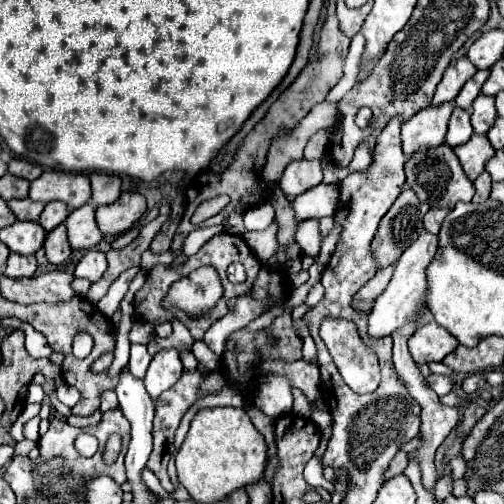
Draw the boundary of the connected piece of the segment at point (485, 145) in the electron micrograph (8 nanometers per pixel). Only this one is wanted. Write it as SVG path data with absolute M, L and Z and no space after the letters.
M471 135L471 139L463 145L453 147L455 155L461 161L461 167L465 171L465 175L473 181L477 175L483 173L485 163L495 155L495 149L491 147L489 139L485 135Z

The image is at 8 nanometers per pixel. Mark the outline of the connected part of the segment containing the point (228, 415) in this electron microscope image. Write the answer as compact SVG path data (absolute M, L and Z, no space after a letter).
M235 407L201 409L191 421L187 437L175 455L177 475L183 487L197 503L221 501L235 489L245 487L263 475L267 459L265 451L267 447L263 435L253 427L249 415L243 409Z

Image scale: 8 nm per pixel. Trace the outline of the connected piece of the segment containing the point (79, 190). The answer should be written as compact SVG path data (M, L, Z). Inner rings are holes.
M45 171L39 179L31 181L29 199L33 201L63 201L69 209L85 205L91 197L91 181L83 173L65 173L65 171Z

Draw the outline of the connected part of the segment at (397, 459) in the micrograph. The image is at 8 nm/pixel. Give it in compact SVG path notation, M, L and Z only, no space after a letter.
M399 451L393 458L393 461L391 461L389 473L385 473L385 479L391 479L391 477L403 473L405 467L407 467L407 461L409 461L409 459L407 459L407 453Z

